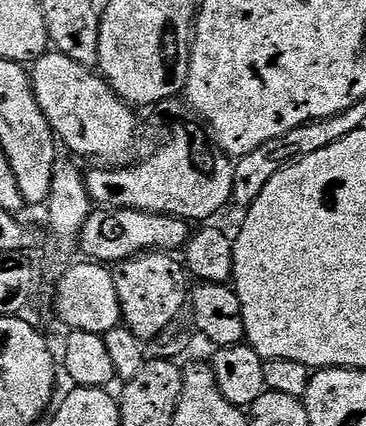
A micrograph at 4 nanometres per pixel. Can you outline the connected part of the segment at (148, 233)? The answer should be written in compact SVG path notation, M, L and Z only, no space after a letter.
M96 209L81 229L78 247L81 247L88 254L85 256L91 260L115 265L142 251L179 252L187 244L189 238L189 224L173 215L159 215L134 209L118 209L117 211Z

